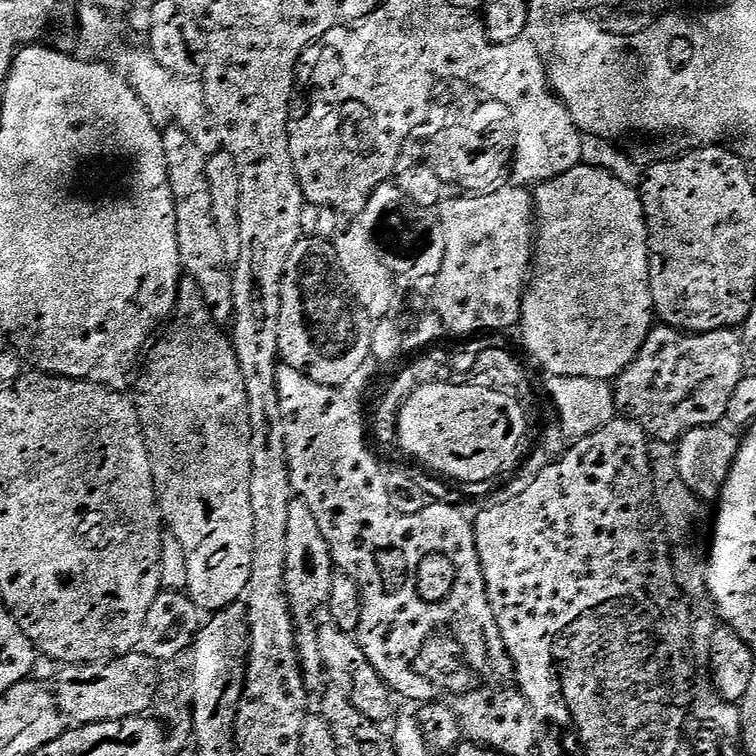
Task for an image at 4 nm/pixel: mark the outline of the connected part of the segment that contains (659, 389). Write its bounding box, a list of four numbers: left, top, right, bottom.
[614,322,748,445]

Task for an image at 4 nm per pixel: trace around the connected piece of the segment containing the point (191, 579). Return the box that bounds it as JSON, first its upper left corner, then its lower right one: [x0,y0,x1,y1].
[134,278,254,614]

